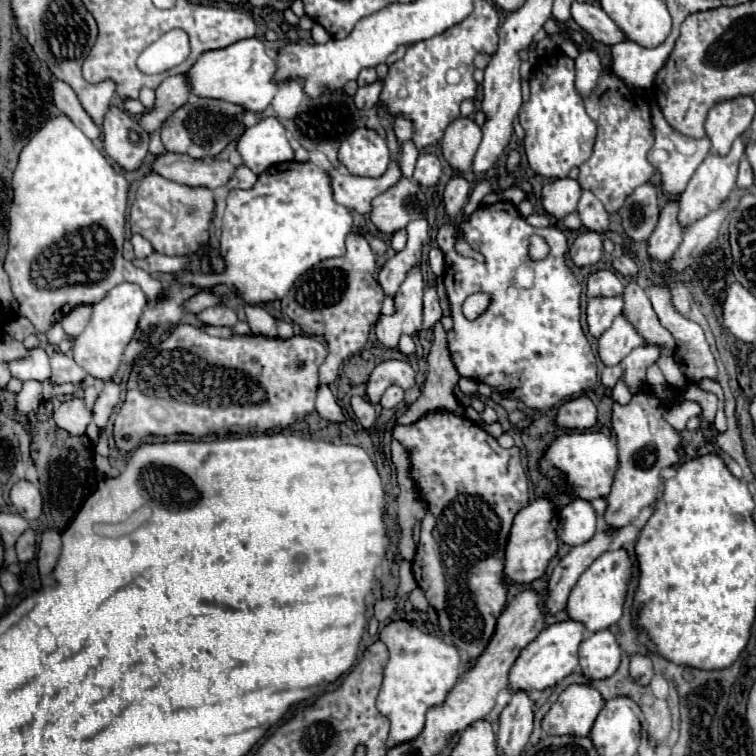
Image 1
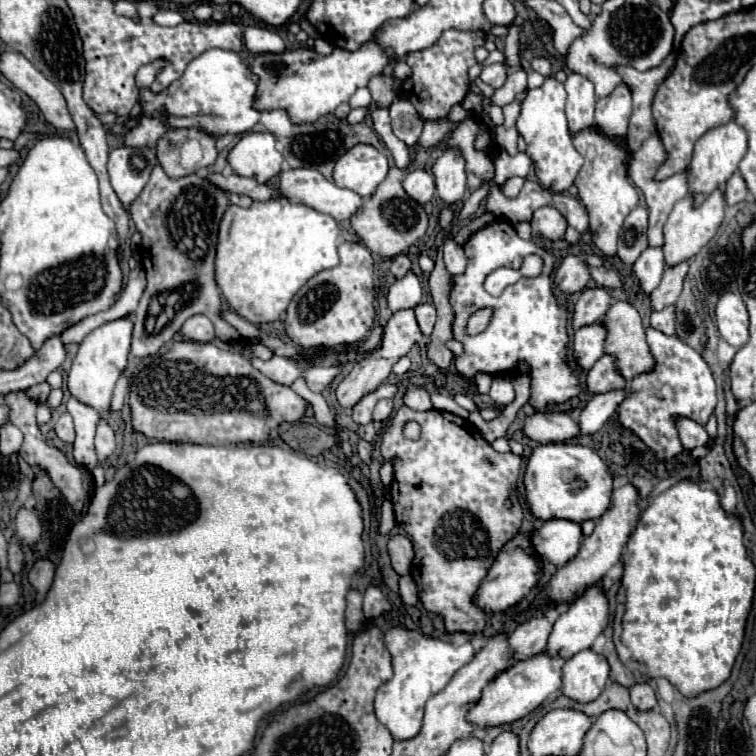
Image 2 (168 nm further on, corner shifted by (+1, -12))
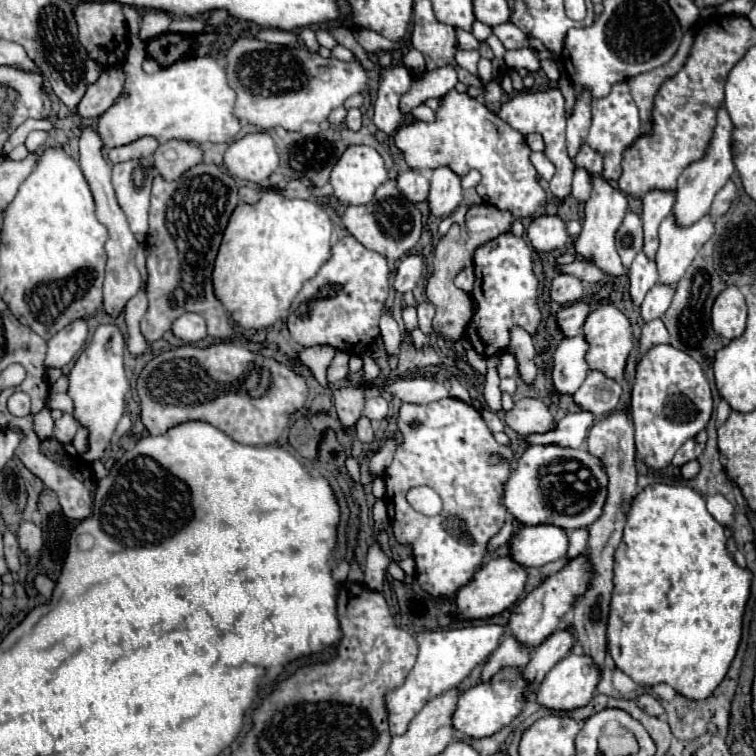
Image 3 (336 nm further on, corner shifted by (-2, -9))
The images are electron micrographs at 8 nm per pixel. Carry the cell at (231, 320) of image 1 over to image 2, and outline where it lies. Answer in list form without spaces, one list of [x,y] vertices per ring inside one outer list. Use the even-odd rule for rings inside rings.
[[[199,314],[199,316],[191,316],[183,328],[181,328],[181,334],[187,338],[187,340],[197,340],[197,342],[217,342],[217,334],[215,334],[215,326],[213,322]]]

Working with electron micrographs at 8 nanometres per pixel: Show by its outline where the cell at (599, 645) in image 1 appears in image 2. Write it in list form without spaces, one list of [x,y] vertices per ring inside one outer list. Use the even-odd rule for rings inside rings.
[[[591,648],[583,650],[567,660],[561,692],[577,702],[591,702],[603,692],[609,672],[609,662],[603,654],[597,654]]]

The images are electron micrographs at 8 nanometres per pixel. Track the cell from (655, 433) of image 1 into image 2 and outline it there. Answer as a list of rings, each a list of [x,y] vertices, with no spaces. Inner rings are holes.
[[[625,482],[625,486],[613,490],[611,506],[599,518],[599,524],[595,526],[593,534],[583,540],[583,548],[579,550],[579,556],[575,556],[575,560],[569,560],[563,568],[557,570],[549,586],[537,596],[535,604],[547,604],[547,600],[555,600],[555,596],[571,596],[571,602],[573,602],[577,590],[587,588],[587,584],[595,584],[595,580],[601,580],[607,574],[607,570],[621,558],[623,548],[639,522],[639,516],[641,516],[639,490],[631,482]]]

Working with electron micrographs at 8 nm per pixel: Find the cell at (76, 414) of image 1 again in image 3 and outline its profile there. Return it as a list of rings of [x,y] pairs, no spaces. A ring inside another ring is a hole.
[[[64,413],[58,421],[54,421],[54,437],[60,443],[70,443],[74,439],[76,431],[78,431],[78,425],[76,425],[74,417],[68,413]]]

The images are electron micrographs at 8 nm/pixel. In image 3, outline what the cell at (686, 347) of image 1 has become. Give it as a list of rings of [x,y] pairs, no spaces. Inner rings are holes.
[[[672,345],[648,349],[636,367],[630,411],[636,427],[636,451],[648,467],[664,469],[670,465],[674,453],[706,427],[712,415],[712,393],[702,367]]]

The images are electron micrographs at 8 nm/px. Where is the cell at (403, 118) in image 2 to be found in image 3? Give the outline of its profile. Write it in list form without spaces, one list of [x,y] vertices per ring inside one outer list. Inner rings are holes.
[[[454,65],[426,71],[422,77],[412,81],[410,91],[400,101],[400,111],[404,115],[410,115],[410,109],[418,107],[430,97],[442,97],[442,93],[448,93],[456,83],[458,83],[458,73]]]

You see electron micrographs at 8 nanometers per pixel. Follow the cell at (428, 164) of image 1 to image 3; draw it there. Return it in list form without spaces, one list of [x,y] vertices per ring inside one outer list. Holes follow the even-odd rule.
[[[406,169],[396,177],[396,187],[408,201],[420,203],[420,201],[426,201],[426,193],[430,189],[430,183],[422,173]]]

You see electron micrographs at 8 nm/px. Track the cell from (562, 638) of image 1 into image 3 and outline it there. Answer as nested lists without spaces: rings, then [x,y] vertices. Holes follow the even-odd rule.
[[[518,667],[502,669],[490,681],[478,683],[460,695],[456,711],[452,715],[452,727],[470,739],[490,737],[496,731],[500,731],[500,727],[510,725],[510,721],[522,711],[524,693],[526,693],[526,683],[520,675],[520,669]]]

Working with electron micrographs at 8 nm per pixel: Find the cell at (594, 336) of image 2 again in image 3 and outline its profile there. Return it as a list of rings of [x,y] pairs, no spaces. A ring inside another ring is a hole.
[[[582,335],[564,339],[556,347],[552,355],[552,369],[550,369],[554,393],[574,395],[574,391],[582,385],[582,381],[588,375],[588,365],[584,361],[586,349],[588,345]]]

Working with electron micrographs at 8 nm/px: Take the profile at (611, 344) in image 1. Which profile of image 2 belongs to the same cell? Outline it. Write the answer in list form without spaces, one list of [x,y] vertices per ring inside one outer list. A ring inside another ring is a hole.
[[[611,354],[601,356],[595,362],[595,366],[589,370],[589,376],[587,376],[587,388],[593,394],[607,392],[611,388],[623,388],[625,384],[627,384],[625,378],[617,370],[617,358]]]

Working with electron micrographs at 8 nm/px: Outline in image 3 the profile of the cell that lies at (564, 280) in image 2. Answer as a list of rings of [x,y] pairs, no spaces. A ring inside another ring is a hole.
[[[556,275],[550,285],[550,299],[558,305],[572,305],[582,299],[582,283],[574,275]]]

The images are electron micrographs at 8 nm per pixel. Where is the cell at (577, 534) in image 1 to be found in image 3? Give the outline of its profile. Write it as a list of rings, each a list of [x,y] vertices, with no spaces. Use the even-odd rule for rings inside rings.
[[[554,525],[522,527],[512,535],[508,545],[514,563],[522,567],[542,567],[566,555],[568,533]]]

